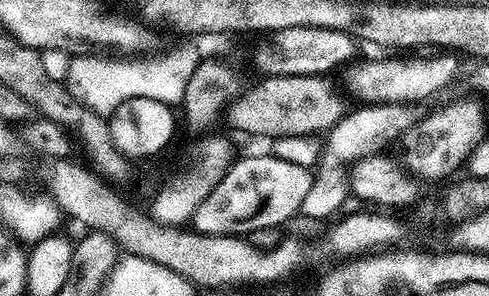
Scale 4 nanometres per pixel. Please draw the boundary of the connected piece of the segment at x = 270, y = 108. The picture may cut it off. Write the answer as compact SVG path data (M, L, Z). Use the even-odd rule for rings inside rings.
M272 76L264 77L252 90L247 89L230 105L227 112L229 124L240 127L247 136L281 138L307 138L320 135L336 126L346 115L347 106L341 92L334 88L327 76Z

